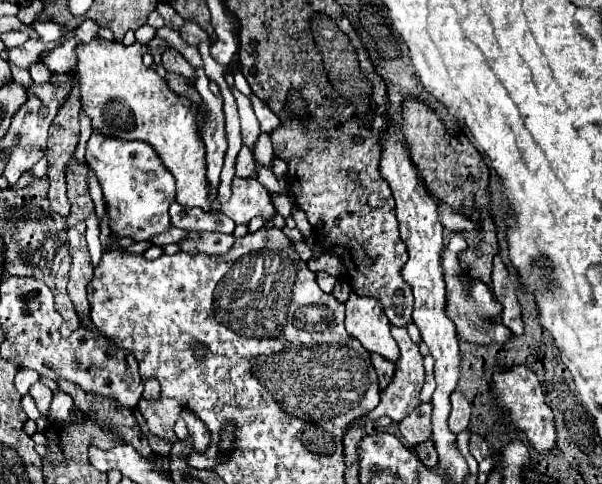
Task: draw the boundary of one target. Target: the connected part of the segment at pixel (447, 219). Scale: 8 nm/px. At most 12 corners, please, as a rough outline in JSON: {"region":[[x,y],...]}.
{"region":[[437,199],[441,225],[450,231],[479,230],[476,222]]}

